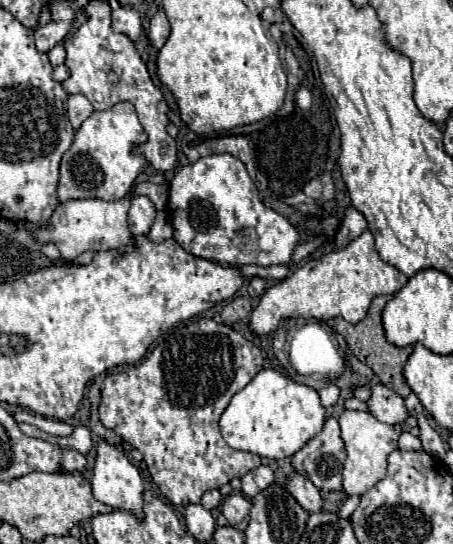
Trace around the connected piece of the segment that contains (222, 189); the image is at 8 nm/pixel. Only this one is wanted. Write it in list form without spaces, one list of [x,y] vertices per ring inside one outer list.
[[[211,154],[195,164],[183,166],[169,182],[169,204],[167,212],[175,228],[173,238],[181,248],[193,256],[205,260],[217,260],[221,264],[257,264],[257,266],[291,266],[291,256],[301,240],[295,226],[291,226],[275,210],[267,210],[259,200],[259,192],[249,178],[245,164],[231,154]]]

